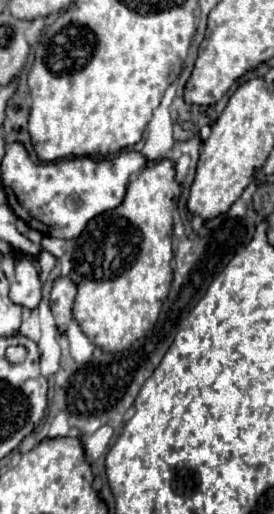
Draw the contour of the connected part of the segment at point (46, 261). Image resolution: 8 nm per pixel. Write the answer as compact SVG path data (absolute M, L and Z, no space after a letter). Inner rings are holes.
M43 250L38 255L37 259L40 266L40 276L39 276L40 282L43 286L47 280L49 273L51 272L53 267L56 265L57 258L53 256L51 253Z

